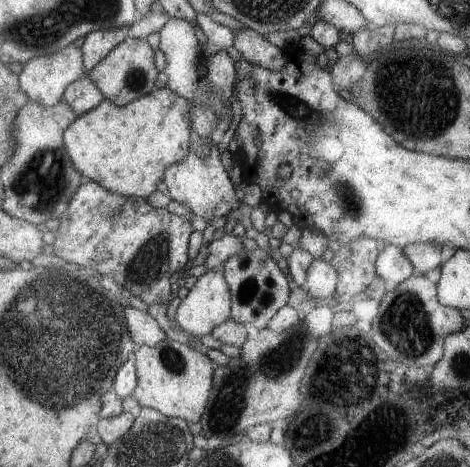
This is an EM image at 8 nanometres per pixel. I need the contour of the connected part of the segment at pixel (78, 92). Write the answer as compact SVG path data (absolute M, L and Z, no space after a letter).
M86 75L77 81L72 81L72 84L68 85L67 92L64 93L64 101L75 111L76 115L96 108L96 105L99 105L103 99L99 87Z

